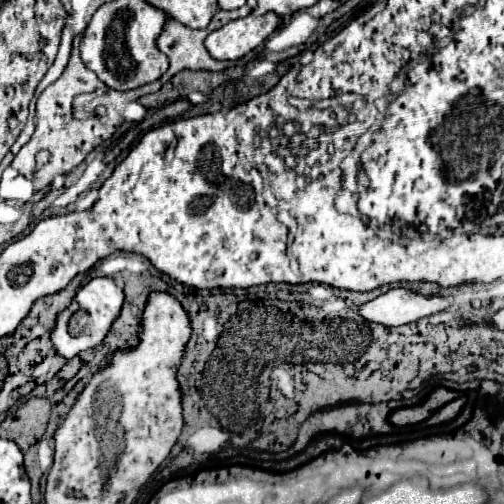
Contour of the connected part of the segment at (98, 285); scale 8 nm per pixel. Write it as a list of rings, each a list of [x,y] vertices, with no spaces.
[[[92,278],[88,284],[84,284],[72,298],[70,306],[66,306],[56,316],[56,324],[50,334],[50,342],[56,348],[56,354],[64,358],[74,358],[78,352],[98,346],[104,340],[106,332],[110,330],[112,322],[116,320],[122,302],[124,292],[112,278]]]

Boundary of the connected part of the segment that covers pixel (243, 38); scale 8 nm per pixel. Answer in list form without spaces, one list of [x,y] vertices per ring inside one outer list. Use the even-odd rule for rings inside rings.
[[[274,12],[262,16],[248,14],[214,30],[204,46],[216,60],[238,60],[262,44],[278,26],[280,18]]]

